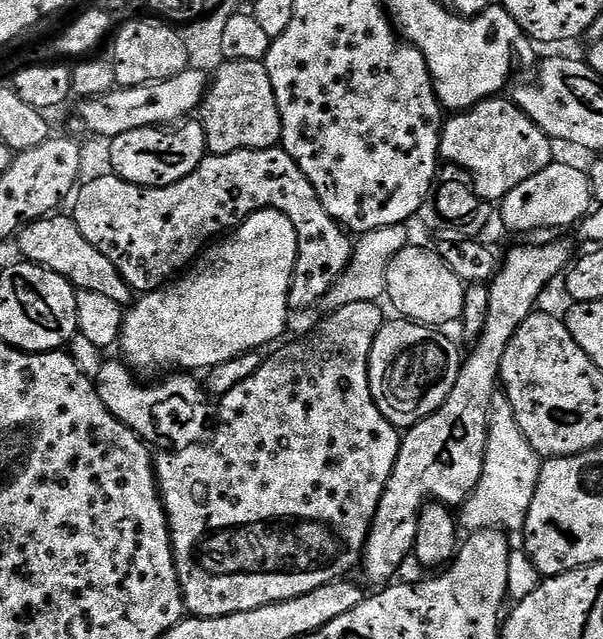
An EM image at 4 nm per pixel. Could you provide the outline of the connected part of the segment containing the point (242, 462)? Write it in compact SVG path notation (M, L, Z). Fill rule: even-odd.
M357 301L357 305L345 305L345 309L337 309L330 312L319 324L316 325L315 331L308 333L304 339L299 339L296 343L284 342L280 351L275 351L252 375L244 377L240 383L235 383L223 395L223 400L219 403L219 424L215 427L215 432L211 435L208 443L203 443L200 447L183 447L180 451L176 449L167 449L162 452L163 455L154 460L155 479L159 482L159 498L163 500L163 507L167 510L167 526L171 529L171 552L175 558L175 568L177 569L177 577L179 578L179 587L183 590L183 606L192 616L200 619L216 619L217 617L225 617L229 613L245 613L249 609L257 609L261 605L269 605L277 601L289 601L289 597L301 597L305 593L309 593L313 589L321 589L321 585L333 583L336 579L344 578L353 567L358 568L363 558L363 547L367 544L369 537L369 529L373 525L373 517L377 513L377 505L381 501L381 493L385 493L389 477L395 468L397 461L397 453L399 452L399 444L401 442L400 428L394 427L388 419L381 413L381 409L377 409L375 398L371 395L371 382L369 381L369 373L367 372L367 363L371 359L371 346L377 337L377 333L383 328L385 316L383 316L382 306L379 303L366 303L365 301Z

